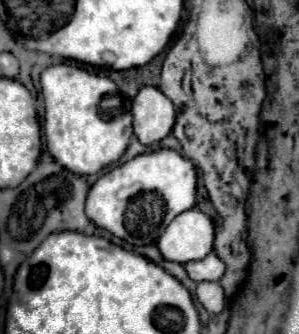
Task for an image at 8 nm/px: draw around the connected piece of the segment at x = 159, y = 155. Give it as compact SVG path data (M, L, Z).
M161 148L139 154L129 162L103 174L89 190L85 212L99 228L105 228L117 238L133 246L155 244L169 222L195 206L197 170L193 162L177 150Z

